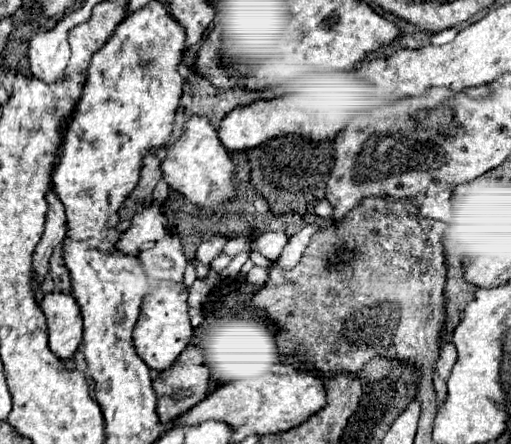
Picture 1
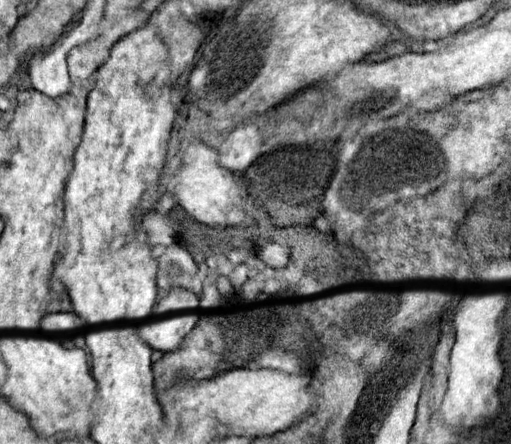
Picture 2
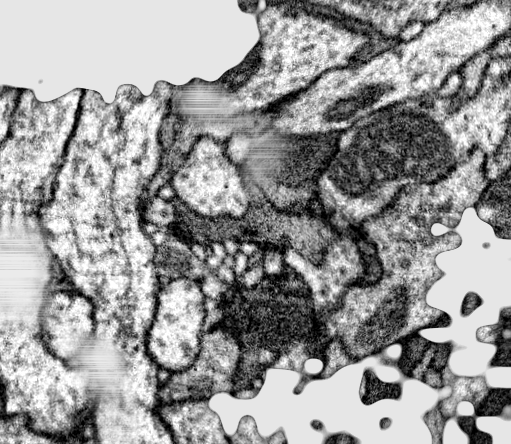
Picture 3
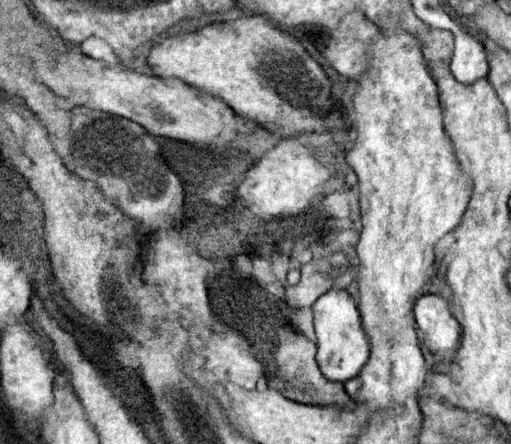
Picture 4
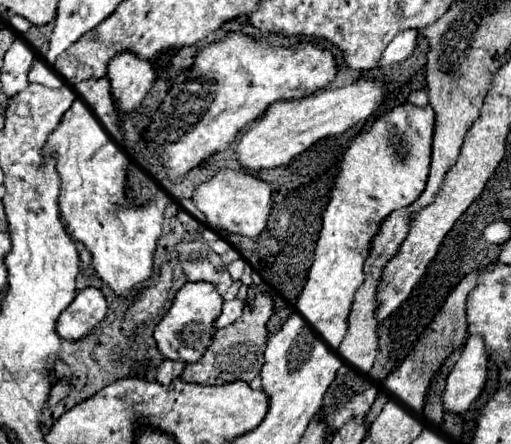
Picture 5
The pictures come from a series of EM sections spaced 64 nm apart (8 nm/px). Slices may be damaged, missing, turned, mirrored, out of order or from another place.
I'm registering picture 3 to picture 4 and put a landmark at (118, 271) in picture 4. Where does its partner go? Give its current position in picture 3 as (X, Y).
(397, 273)

